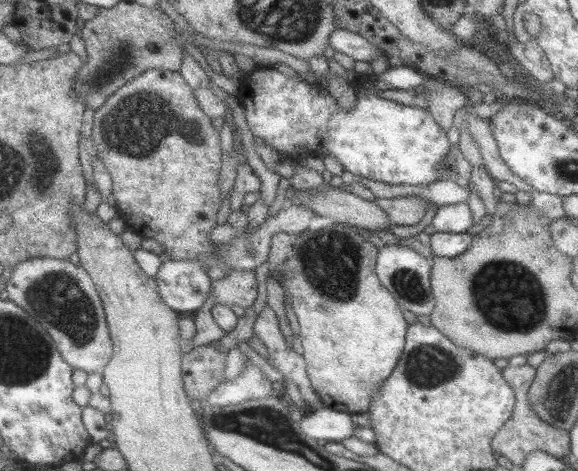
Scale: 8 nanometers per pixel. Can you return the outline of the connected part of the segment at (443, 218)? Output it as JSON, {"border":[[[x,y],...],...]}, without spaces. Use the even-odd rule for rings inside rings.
{"border":[[[464,201],[458,204],[439,205],[432,226],[440,233],[466,233],[473,225],[472,222],[474,216],[467,201]]]}

